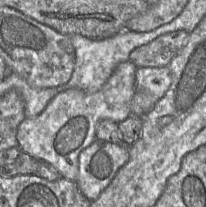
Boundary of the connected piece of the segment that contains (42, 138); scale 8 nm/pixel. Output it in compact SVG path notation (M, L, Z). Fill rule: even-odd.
M130 61L120 63L106 83L97 91L87 93L79 89L70 89L56 95L39 115L26 117L17 130L18 147L37 159L46 161L54 166L62 178L75 181L79 172L79 155L96 139L96 126L104 119L117 124L131 116L131 102L135 93L137 67Z

